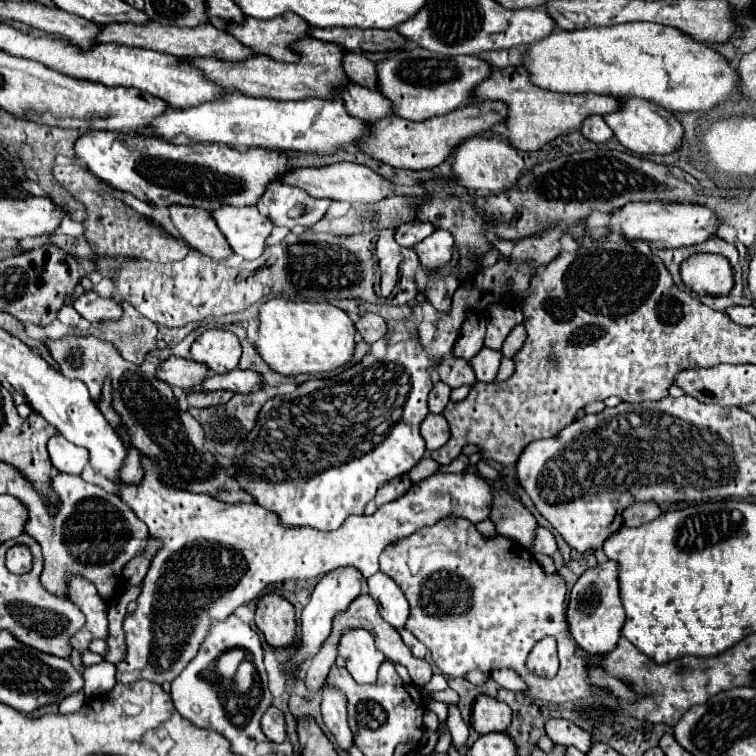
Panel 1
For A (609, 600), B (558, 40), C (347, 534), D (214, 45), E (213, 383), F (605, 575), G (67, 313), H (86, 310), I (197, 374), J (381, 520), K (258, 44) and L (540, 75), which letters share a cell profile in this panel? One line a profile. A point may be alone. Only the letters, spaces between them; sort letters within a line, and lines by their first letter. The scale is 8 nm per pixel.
A F
B L
C J
D
E
G
H
I
K

